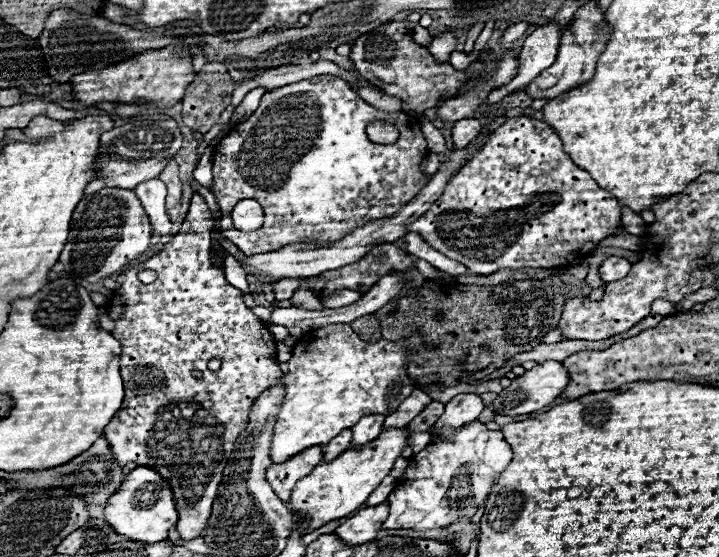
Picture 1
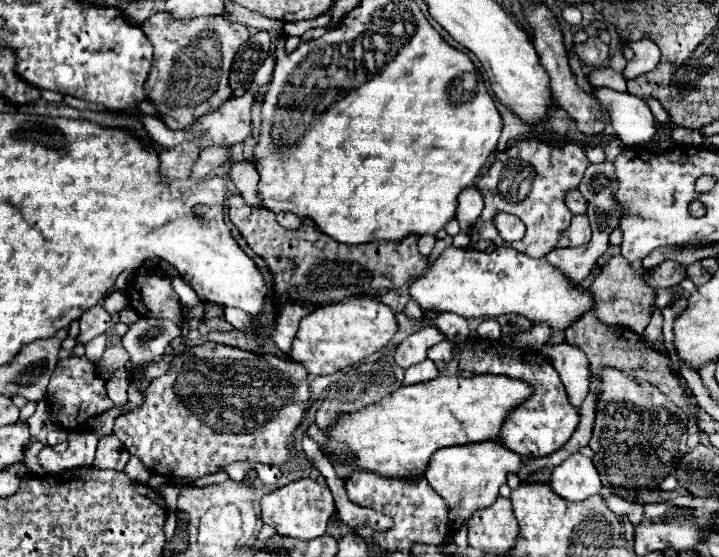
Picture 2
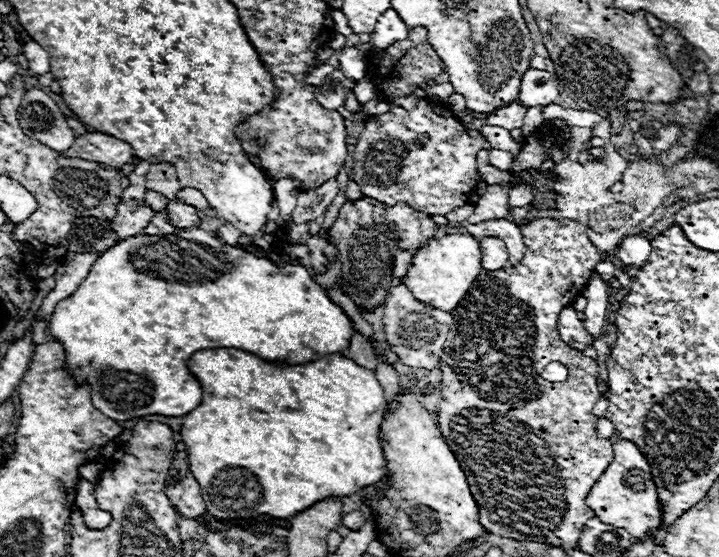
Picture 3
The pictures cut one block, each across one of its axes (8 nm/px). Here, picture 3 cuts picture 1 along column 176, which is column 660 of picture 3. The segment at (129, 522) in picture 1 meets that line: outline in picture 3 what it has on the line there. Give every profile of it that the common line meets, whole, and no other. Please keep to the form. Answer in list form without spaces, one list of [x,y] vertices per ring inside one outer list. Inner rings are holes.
[[[614,436],[610,438],[610,442],[612,442],[614,458],[604,470],[604,474],[596,480],[596,486],[592,486],[592,490],[588,492],[586,504],[594,510],[594,514],[602,522],[612,524],[616,528],[624,528],[634,538],[644,538],[652,534],[662,520],[662,512],[658,508],[656,484],[652,482],[650,466],[634,442]]]

